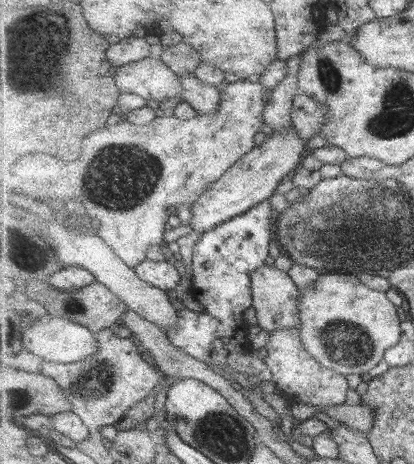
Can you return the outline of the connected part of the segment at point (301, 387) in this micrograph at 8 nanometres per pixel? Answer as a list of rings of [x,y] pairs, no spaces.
[[[298,328],[272,331],[265,347],[268,350],[266,362],[273,370],[272,381],[277,386],[278,393],[287,398],[297,398],[301,403],[317,406],[317,410],[347,403],[350,392],[347,378],[323,366],[307,352]]]

